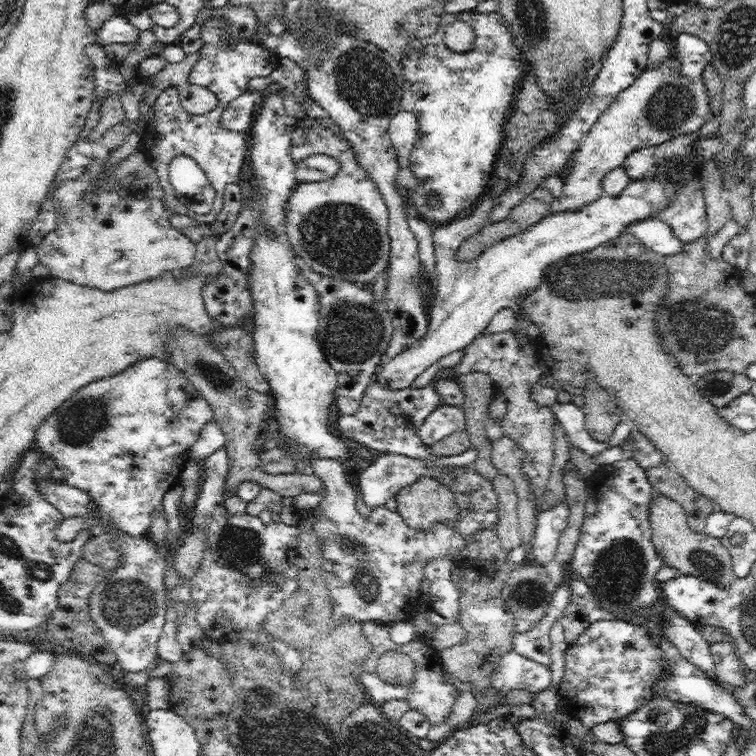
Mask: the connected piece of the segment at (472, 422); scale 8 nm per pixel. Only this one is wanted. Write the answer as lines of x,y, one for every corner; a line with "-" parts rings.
468,372
455,375
454,382
464,391
461,410
464,411
470,443
477,450
477,458
471,467
480,476
491,481
494,476
498,476
499,470
490,458
494,445
484,433
484,423
489,416
489,402
495,389
494,381
485,372

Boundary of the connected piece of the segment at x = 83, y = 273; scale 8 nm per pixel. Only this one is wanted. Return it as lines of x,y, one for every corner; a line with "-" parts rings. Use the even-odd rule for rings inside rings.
137,150
106,172
103,172
104,164
104,160
94,157
92,166
80,178
67,180
56,190
56,228
36,246
39,262
48,267
51,276
105,292
144,280
151,281
176,269
188,268
195,259
195,243
170,226
171,212
163,210
163,201
167,199
164,188
144,153
-
101,175
106,175
114,183
112,188
97,188

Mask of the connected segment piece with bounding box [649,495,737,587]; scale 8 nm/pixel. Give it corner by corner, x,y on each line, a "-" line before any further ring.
662,495
653,496
649,511
651,539
657,554
662,556
665,565
680,570
683,575
694,575
705,581
716,583
720,587
729,587
729,584
737,579
733,571
730,551
721,540
720,548
704,548
706,544
704,538
690,528
686,511
678,501

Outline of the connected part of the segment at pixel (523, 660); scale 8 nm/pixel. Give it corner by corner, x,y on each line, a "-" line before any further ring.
515,651
504,654
492,674
492,687
504,695
513,690
526,690
540,696
550,686
549,667

